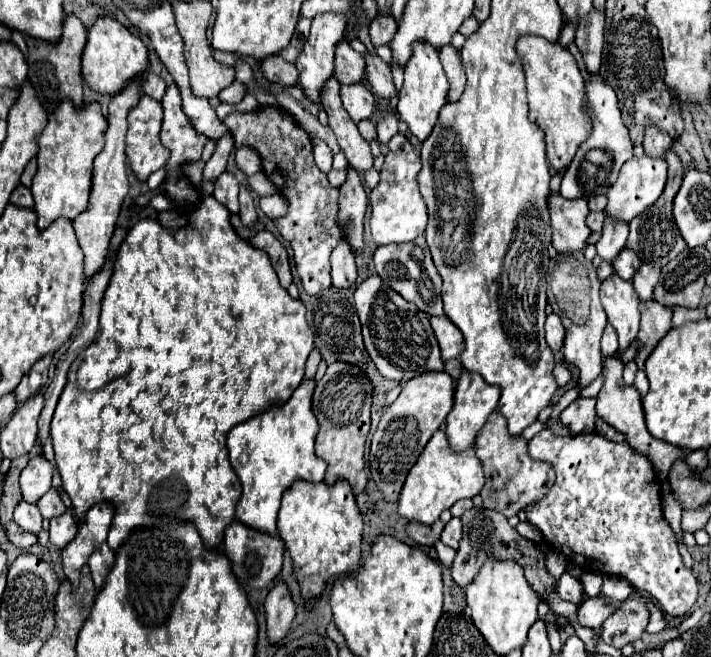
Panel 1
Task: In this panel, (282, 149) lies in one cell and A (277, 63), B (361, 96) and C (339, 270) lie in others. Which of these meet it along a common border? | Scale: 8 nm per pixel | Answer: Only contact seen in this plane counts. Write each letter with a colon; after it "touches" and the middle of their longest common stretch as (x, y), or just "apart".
A: apart
B: apart
C: touches (330, 263)

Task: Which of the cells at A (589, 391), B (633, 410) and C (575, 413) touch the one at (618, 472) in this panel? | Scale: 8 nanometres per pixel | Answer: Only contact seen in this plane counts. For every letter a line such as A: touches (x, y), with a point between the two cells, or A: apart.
A: apart
B: touches (644, 457)
C: touches (581, 433)

